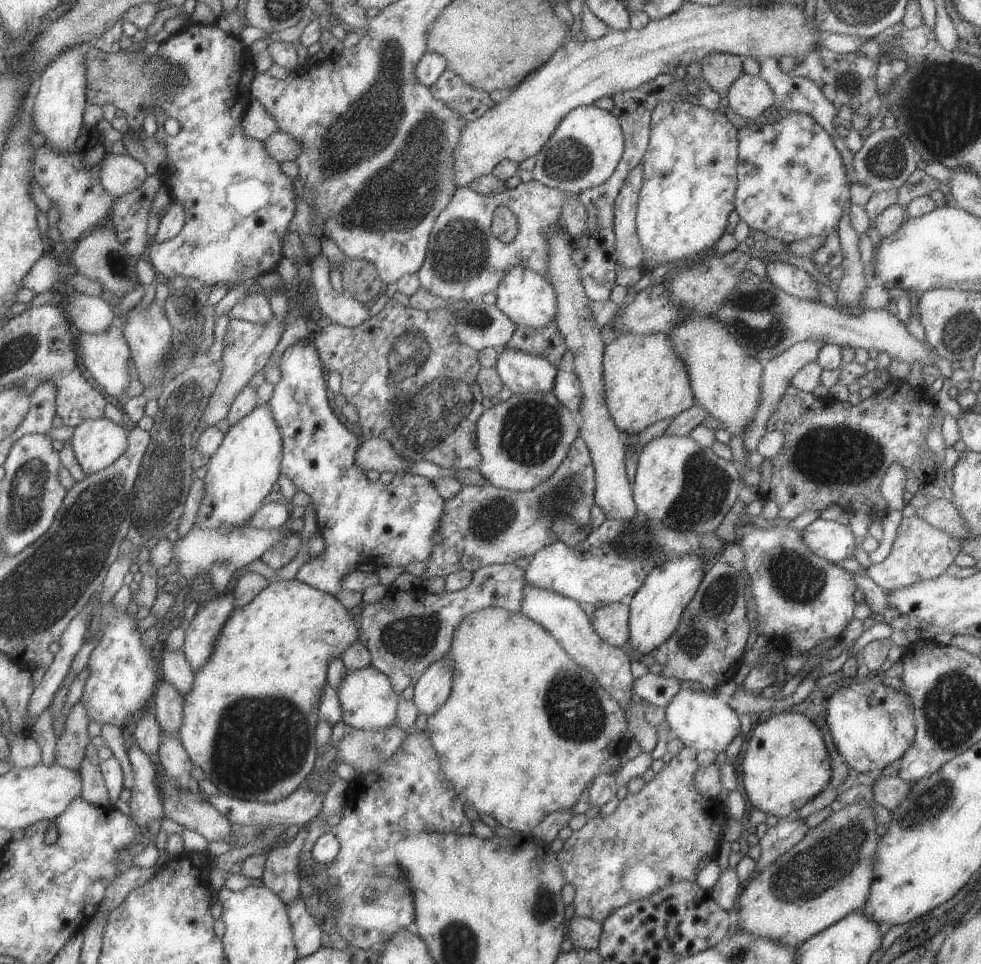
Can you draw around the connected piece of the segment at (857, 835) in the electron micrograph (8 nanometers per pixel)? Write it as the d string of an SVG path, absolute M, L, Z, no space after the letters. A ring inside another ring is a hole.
M871 803L848 804L832 812L768 866L753 873L743 888L737 911L739 931L796 947L863 906L872 881L877 824Z

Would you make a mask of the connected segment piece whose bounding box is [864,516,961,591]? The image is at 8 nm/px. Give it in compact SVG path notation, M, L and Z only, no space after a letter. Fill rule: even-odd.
M917 516L902 517L889 554L880 563L870 564L864 572L882 590L895 590L921 580L937 578L953 563L958 554L961 539L953 538L935 529Z

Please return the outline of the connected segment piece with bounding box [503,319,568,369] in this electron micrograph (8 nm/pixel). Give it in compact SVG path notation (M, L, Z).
M553 319L539 328L523 325L515 327L511 338L503 347L511 347L544 356L557 369L564 367L560 358L568 349Z

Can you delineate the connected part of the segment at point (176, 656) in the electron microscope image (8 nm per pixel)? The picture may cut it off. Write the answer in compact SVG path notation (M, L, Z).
M166 645L161 648L161 672L163 680L170 682L182 694L190 689L193 670L182 649L172 651Z

